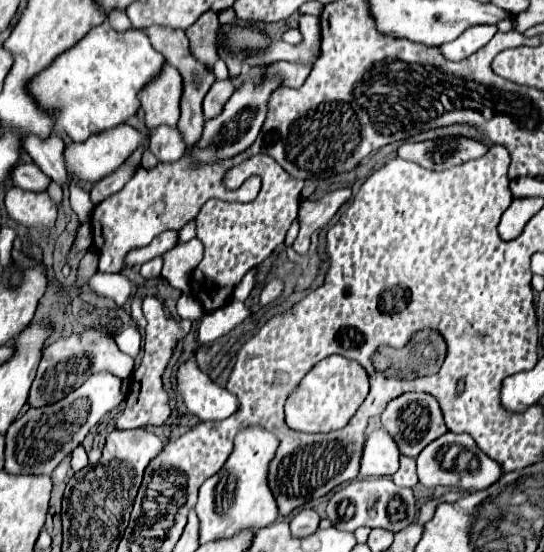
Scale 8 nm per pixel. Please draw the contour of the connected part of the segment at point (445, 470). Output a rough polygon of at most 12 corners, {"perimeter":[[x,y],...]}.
{"perimeter":[[445,433],[417,461],[425,487],[491,487],[503,475],[467,433]]}

